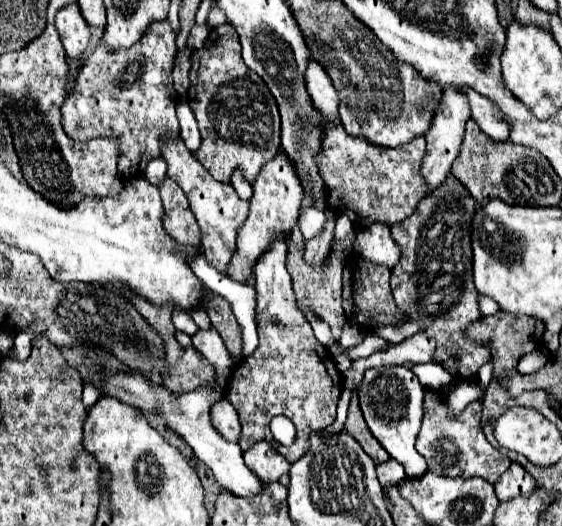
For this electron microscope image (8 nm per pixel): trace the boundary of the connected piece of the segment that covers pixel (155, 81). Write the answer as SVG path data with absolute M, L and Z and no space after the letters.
M167 20L153 22L143 40L131 48L113 50L107 48L107 44L101 40L93 54L79 68L75 88L65 96L65 102L61 104L63 130L67 132L67 136L71 136L73 140L91 140L101 134L121 134L121 174L127 178L131 176L131 170L133 174L137 174L139 170L139 176L143 176L147 162L161 156L165 138L179 136L179 122L175 116L177 94L171 78L175 54L175 32L171 30Z

